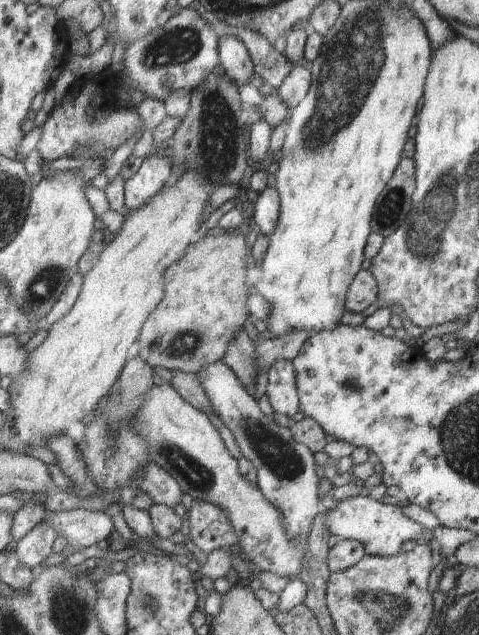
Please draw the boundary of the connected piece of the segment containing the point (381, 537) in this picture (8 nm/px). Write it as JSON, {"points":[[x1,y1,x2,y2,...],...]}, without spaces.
{"points":[[365,492,338,501,333,509,326,512,325,519,331,534,342,540,358,541,366,555,395,555,424,539,423,527,406,517,397,505,380,503]]}

